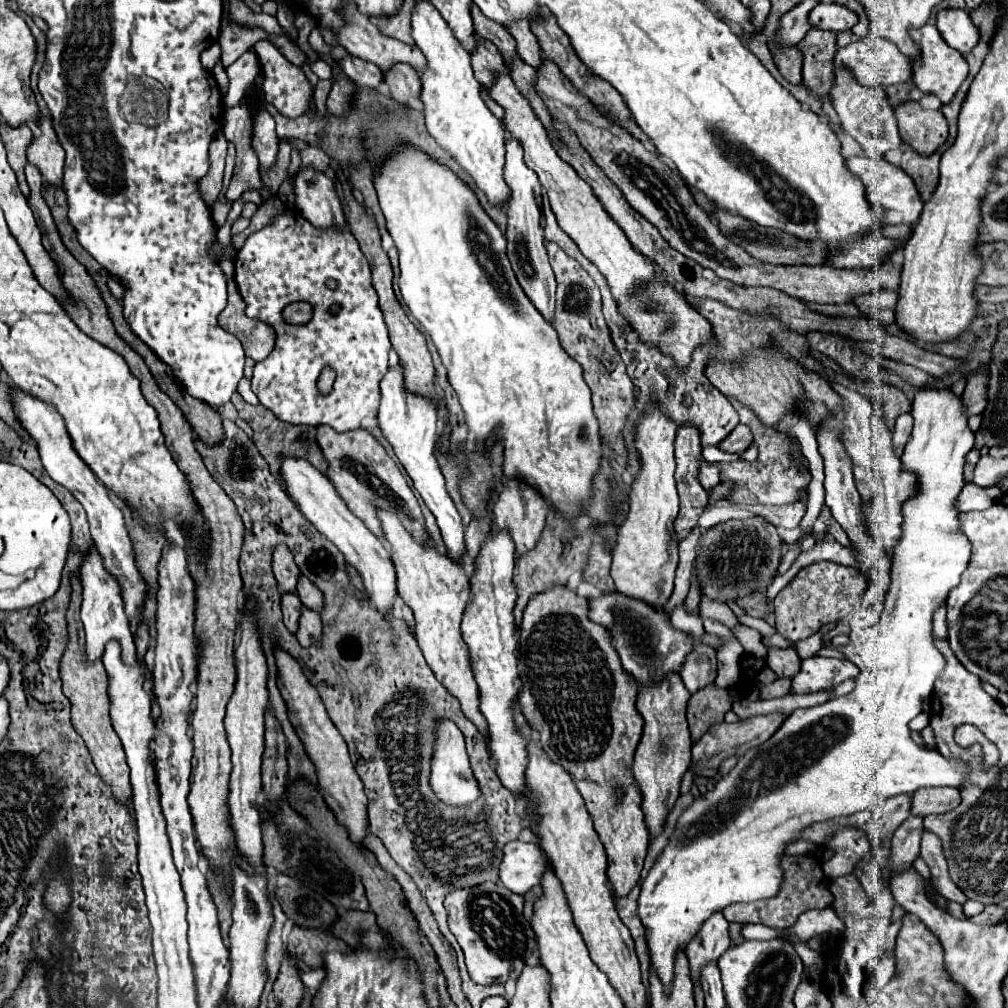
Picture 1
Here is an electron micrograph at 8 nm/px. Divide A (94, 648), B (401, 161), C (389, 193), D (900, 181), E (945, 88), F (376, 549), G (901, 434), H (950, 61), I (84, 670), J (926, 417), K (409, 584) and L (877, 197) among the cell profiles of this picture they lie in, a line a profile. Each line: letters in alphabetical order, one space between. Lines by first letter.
A
B C
D L
E H
F
G
I
J
K

